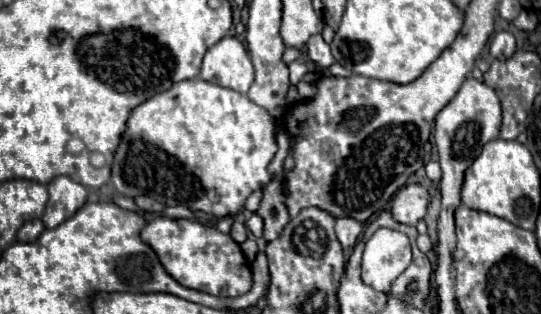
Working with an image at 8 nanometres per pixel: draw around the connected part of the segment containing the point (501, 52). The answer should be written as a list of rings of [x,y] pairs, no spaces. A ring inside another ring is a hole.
[[[498,32],[494,38],[492,38],[492,44],[490,44],[490,54],[494,58],[500,58],[500,60],[506,60],[514,54],[516,50],[516,40],[510,32]]]

